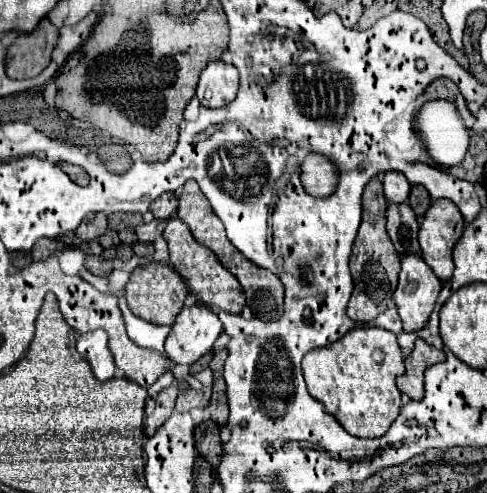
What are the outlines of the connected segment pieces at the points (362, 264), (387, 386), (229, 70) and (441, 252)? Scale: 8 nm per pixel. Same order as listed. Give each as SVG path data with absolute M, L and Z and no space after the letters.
M373 177L363 191L363 221L361 221L357 239L353 243L353 253L351 253L351 261L349 261L351 275L355 281L355 291L349 301L347 315L359 323L367 323L367 321L375 319L379 313L383 313L387 309L389 301L393 299L393 293L397 287L401 259L385 231L387 205L389 205L389 201L383 195L383 183L379 181L379 177Z
M357 327L329 347L309 351L303 357L301 369L309 395L323 403L325 411L335 415L347 433L375 439L383 437L399 415L401 391L395 379L405 375L403 361L405 357L395 333L379 327Z
M213 61L201 71L197 99L207 109L217 109L231 103L239 89L239 73L233 65Z
M449 199L435 201L423 217L419 229L419 243L425 263L441 281L453 275L453 247L463 235L463 215Z

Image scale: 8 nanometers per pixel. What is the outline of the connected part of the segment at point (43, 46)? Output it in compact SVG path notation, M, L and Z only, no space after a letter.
M43 19L39 27L29 35L19 35L9 47L5 59L5 71L11 79L37 77L51 61L51 51L57 45L59 31L49 19Z

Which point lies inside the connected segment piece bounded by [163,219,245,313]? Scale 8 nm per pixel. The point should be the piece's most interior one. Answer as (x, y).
(207, 279)

